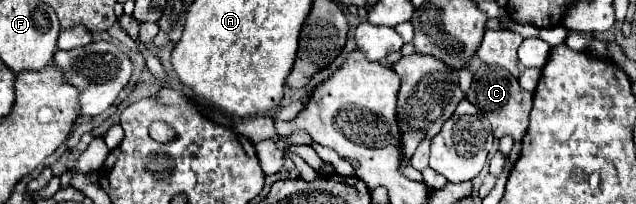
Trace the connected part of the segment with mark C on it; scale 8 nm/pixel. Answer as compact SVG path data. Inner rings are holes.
M482 64L476 72L474 72L474 80L472 86L466 94L466 98L484 112L484 116L490 120L492 124L492 132L496 138L504 138L504 136L512 136L516 142L520 142L528 130L528 112L532 108L532 94L522 90L518 80L504 68L492 68Z

